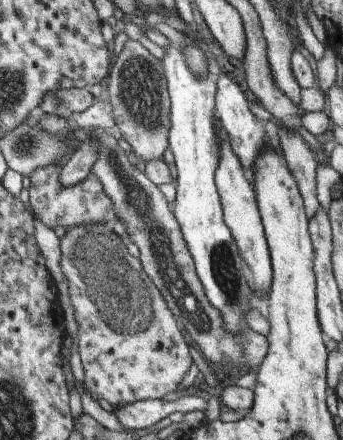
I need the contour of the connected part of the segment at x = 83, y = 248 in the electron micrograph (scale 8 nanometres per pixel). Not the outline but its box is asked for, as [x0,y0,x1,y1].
[59,217,193,406]

